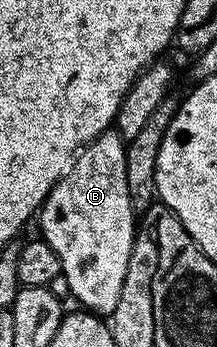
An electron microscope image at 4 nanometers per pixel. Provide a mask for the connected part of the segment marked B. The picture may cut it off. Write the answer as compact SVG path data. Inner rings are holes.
M108 129L88 143L67 168L67 174L47 194L47 200L37 212L41 238L57 253L63 275L69 281L71 299L80 308L100 317L114 316L117 301L121 301L121 285L125 285L125 273L129 269L129 257L135 244L137 213L129 201L129 184L125 178L125 141L119 132Z

